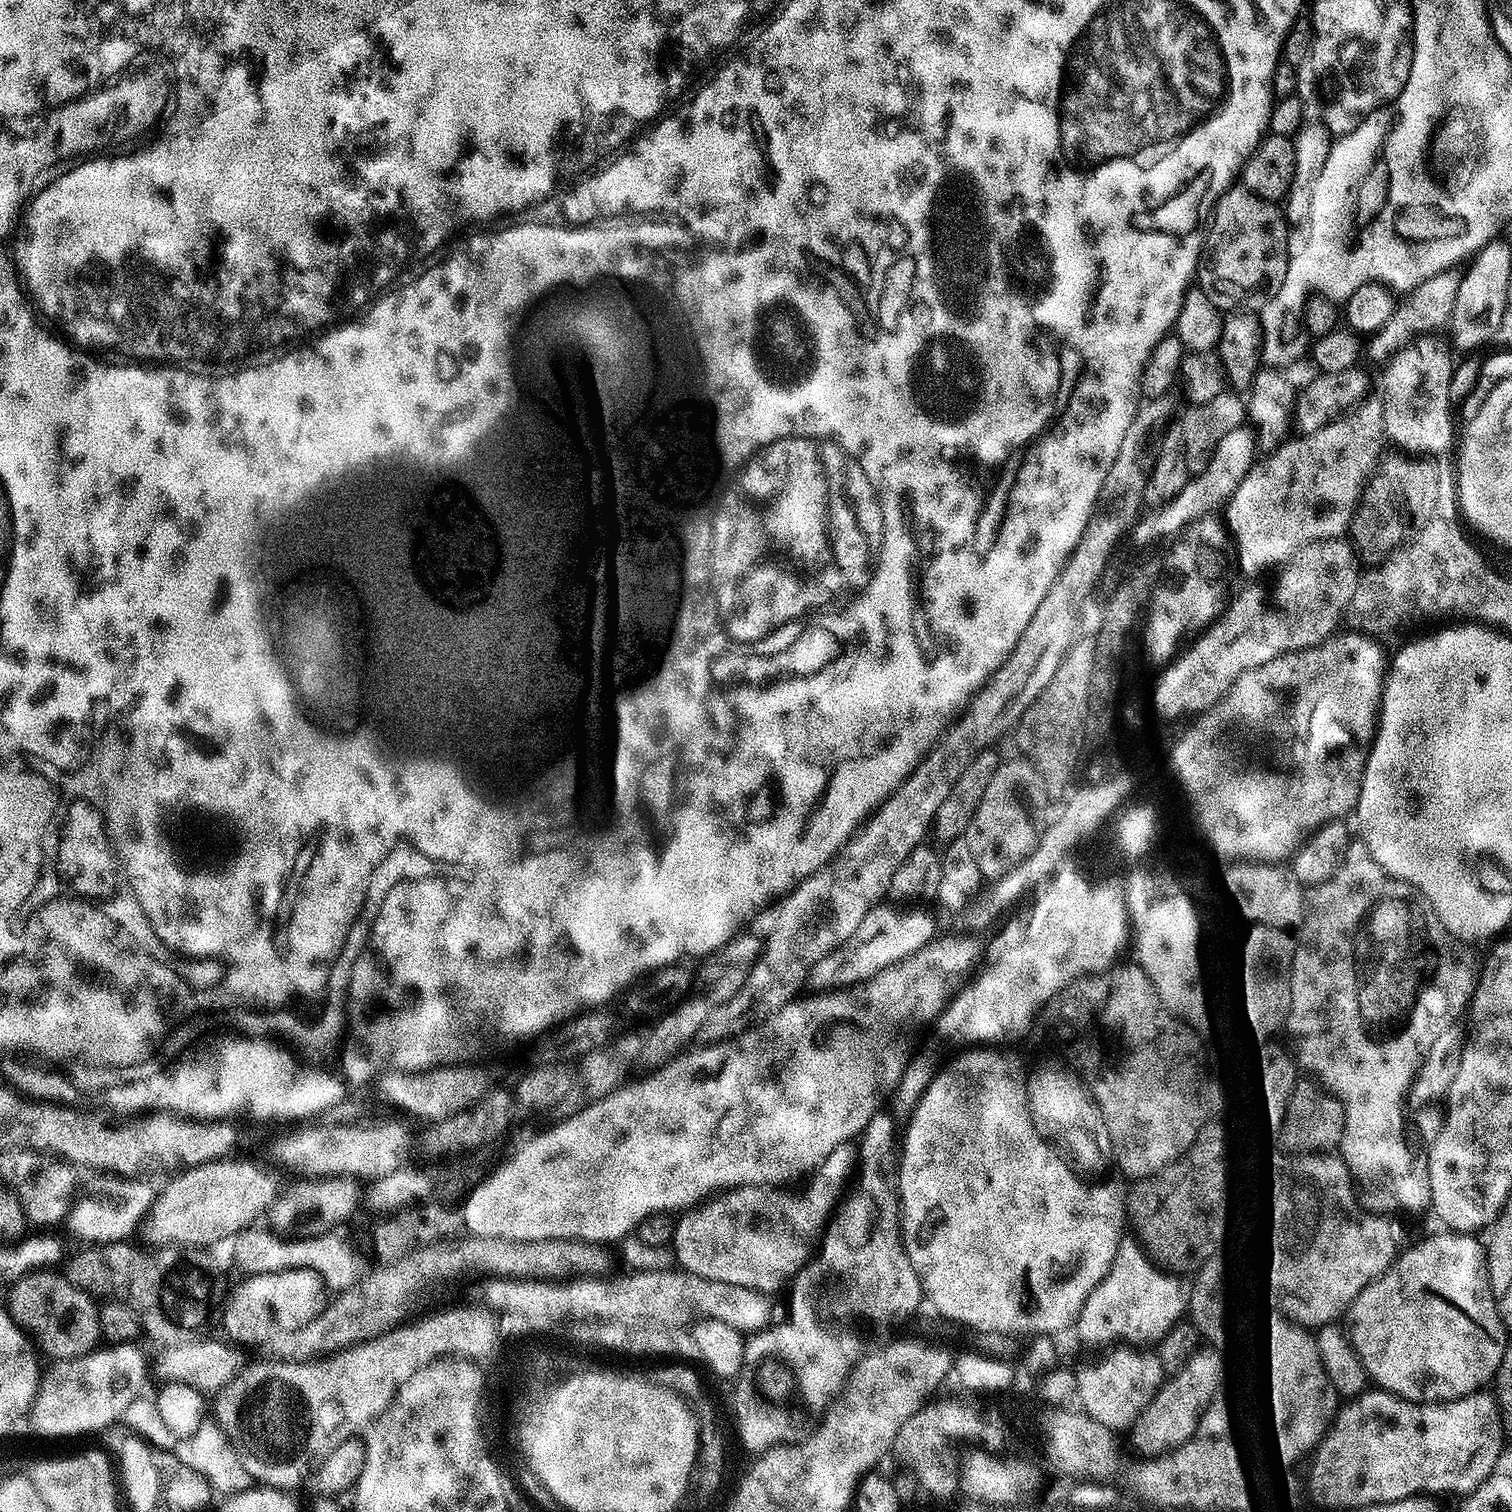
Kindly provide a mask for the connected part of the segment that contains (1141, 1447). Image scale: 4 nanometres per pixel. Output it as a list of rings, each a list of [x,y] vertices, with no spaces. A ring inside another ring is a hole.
[[[1204,1352],[1194,1353],[1185,1362],[1181,1372],[1174,1373],[1169,1380],[1167,1377],[1152,1401],[1144,1408],[1144,1413],[1131,1425],[1132,1444],[1140,1454],[1145,1457],[1156,1456],[1193,1439],[1201,1427],[1204,1409],[1216,1389],[1217,1379],[1216,1360]]]

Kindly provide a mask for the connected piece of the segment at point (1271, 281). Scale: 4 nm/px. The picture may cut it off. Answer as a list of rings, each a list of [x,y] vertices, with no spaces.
[[[1233,186],[1220,195],[1220,201],[1210,217],[1211,224],[1212,229],[1209,227],[1206,232],[1206,255],[1198,269],[1198,287],[1221,313],[1263,309],[1270,302],[1270,298],[1274,298],[1274,294],[1282,290],[1288,269],[1290,225],[1283,211],[1273,201],[1262,199],[1249,188]]]

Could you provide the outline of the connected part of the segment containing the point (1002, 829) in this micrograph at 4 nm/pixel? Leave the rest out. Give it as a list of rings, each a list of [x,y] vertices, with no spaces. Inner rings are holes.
[[[1016,758],[1010,759],[1009,764],[1001,763],[997,767],[996,773],[990,778],[990,786],[986,786],[986,794],[982,794],[966,830],[962,833],[964,847],[972,855],[981,877],[988,882],[1010,874],[1014,866],[1021,864],[1036,849],[1038,828],[1036,832],[1032,825],[1032,816],[1024,805],[1021,770],[1022,765]]]

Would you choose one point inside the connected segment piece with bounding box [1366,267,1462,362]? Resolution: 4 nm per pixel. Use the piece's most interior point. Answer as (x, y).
(1425, 309)

